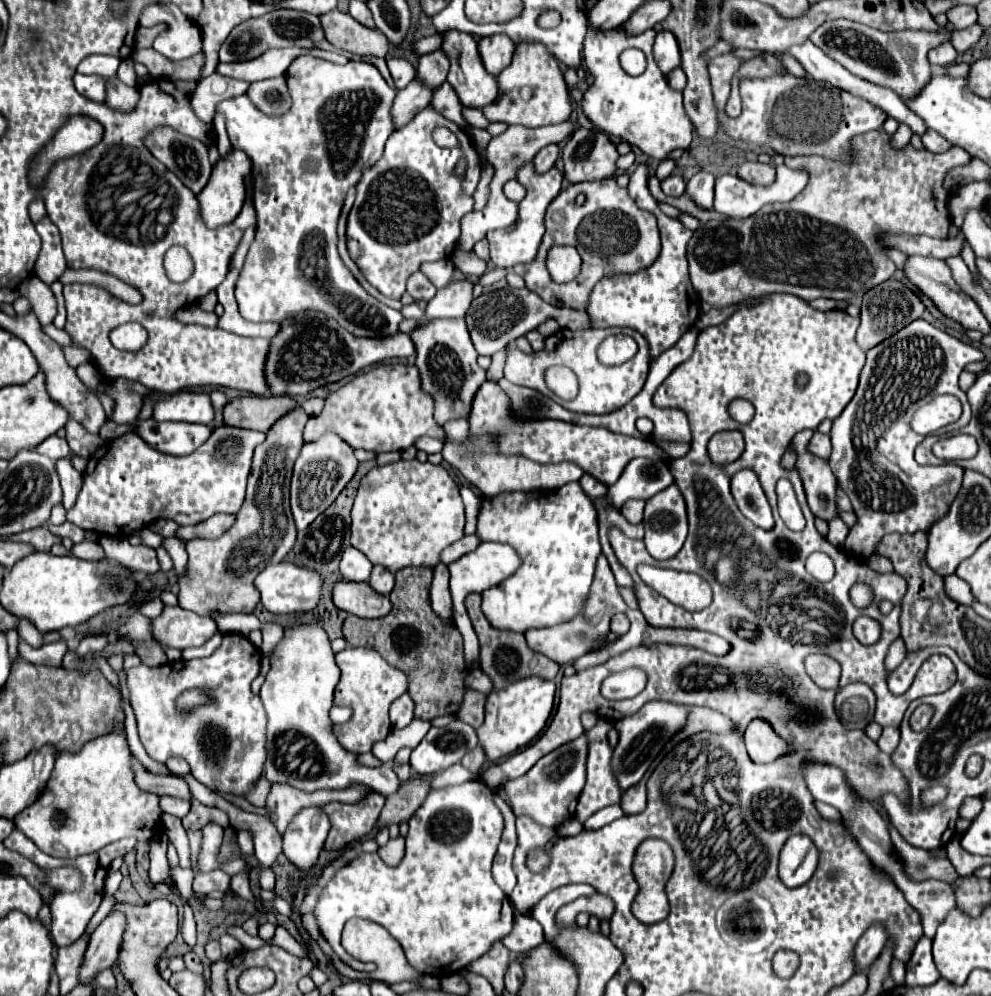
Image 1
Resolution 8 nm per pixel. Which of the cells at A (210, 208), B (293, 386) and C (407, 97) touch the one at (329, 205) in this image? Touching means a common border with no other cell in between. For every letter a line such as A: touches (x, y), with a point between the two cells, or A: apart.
A: touches (247, 157)
B: touches (340, 324)
C: touches (391, 109)

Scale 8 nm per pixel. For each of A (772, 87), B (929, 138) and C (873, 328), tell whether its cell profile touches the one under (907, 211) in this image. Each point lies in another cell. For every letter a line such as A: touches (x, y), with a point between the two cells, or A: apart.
A: touches (820, 156)
B: touches (937, 152)
C: touches (874, 287)

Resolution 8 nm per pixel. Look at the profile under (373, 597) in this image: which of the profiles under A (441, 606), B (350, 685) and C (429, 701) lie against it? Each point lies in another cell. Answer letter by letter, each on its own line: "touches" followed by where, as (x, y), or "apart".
A: apart
B: apart
C: touches (368, 618)

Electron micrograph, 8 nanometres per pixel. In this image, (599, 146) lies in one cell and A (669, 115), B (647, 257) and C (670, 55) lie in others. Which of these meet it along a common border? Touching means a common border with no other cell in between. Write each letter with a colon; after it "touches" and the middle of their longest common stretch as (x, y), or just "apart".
A: touches (608, 135)
B: touches (590, 181)
C: apart

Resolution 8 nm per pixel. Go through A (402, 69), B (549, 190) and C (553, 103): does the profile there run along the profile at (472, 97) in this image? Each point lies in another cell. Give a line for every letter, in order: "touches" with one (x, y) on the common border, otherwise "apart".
A: apart
B: apart
C: touches (498, 89)

